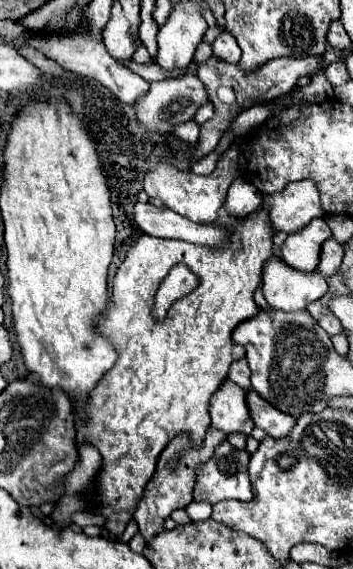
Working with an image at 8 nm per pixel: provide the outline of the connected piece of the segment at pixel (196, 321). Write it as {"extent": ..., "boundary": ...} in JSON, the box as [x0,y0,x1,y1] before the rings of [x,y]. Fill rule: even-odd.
{"extent":[75,207,273,537],"boundary":[[[261,207],[243,219],[231,217],[231,221],[227,223],[227,231],[227,247],[219,249],[177,239],[159,239],[142,233],[139,241],[127,251],[125,261],[113,279],[113,305],[99,321],[99,331],[113,341],[115,349],[119,351],[119,359],[91,391],[89,405],[83,413],[87,417],[75,423],[77,439],[89,441],[103,455],[103,469],[97,477],[97,487],[99,499],[105,503],[101,511],[107,517],[105,529],[113,537],[119,537],[127,521],[133,517],[135,505],[139,505],[139,497],[143,497],[143,489],[153,475],[157,457],[165,449],[165,445],[181,431],[187,431],[193,437],[195,445],[203,441],[205,431],[211,425],[209,399],[227,377],[229,365],[245,355],[245,349],[233,343],[231,335],[239,323],[259,313],[259,307],[253,301],[253,293],[257,291],[257,287],[261,287],[261,269],[273,257],[273,231],[269,223],[269,213],[265,207]],[[175,263],[187,265],[197,275],[199,285],[195,291],[177,299],[169,307],[163,323],[155,323],[151,315],[153,299],[161,281],[175,267]]]}

